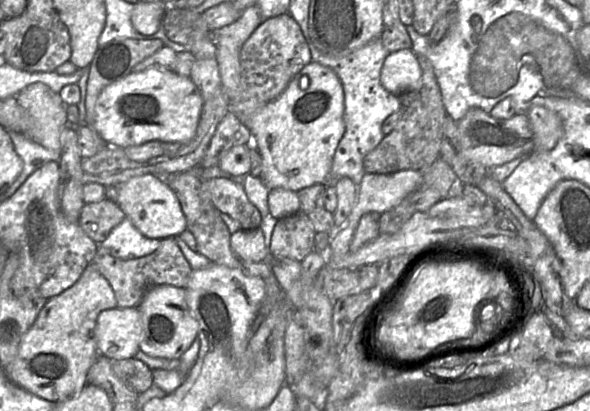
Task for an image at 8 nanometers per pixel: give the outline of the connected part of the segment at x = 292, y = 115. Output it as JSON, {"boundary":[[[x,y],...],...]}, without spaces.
{"boundary":[[[310,62],[289,82],[275,100],[269,102],[250,122],[249,131],[255,138],[262,161],[260,179],[269,189],[298,192],[315,184],[332,185],[329,180],[335,150],[345,132],[344,90],[337,74],[329,67]]]}

